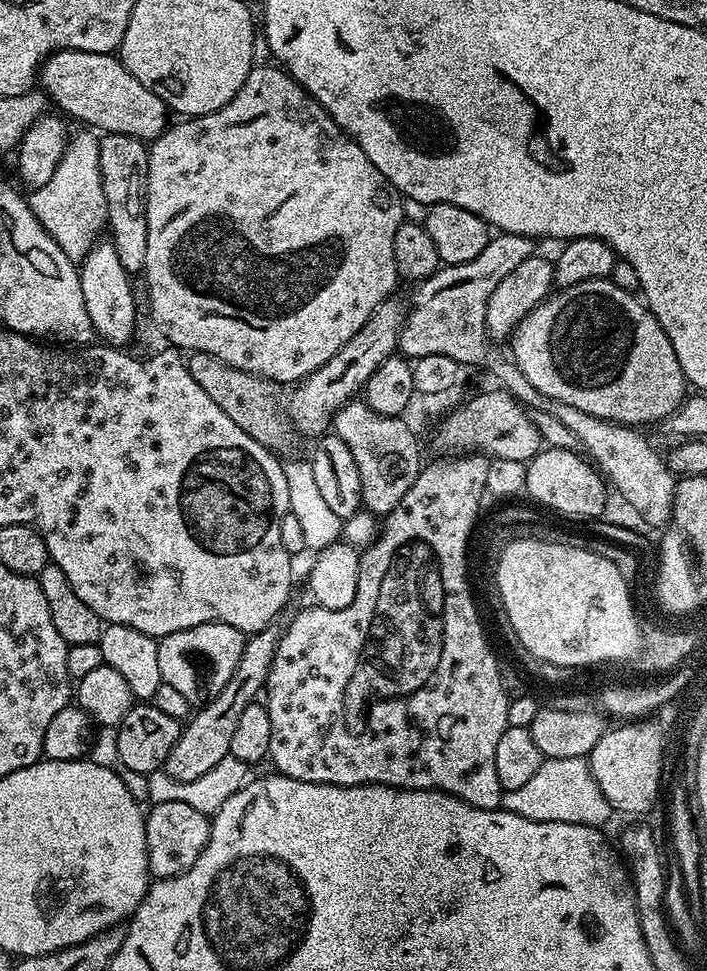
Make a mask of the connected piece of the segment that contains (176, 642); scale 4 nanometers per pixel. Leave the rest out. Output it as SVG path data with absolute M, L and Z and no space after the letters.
M225 624L190 626L190 630L178 630L169 636L159 637L158 670L161 681L179 690L189 705L203 706L222 694L226 682L230 682L230 676L242 658L245 639L245 633Z

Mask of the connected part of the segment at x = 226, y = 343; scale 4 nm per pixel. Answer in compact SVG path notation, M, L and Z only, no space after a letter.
M279 66L252 67L250 74L246 78L246 82L242 82L242 90L238 90L238 94L234 94L234 98L230 103L205 116L184 118L179 122L181 124L173 123L171 126L165 128L163 134L159 136L157 140L151 141L148 150L146 266L142 273L142 279L148 283L148 304L152 307L152 320L156 323L157 330L172 343L169 345L171 345L173 349L183 350L188 354L205 352L214 358L218 358L222 362L226 362L230 366L234 366L238 370L246 370L255 376L261 376L267 380L274 380L277 385L295 385L297 382L305 380L314 370L321 368L330 358L334 358L334 354L338 354L338 350L342 350L342 346L346 346L346 342L350 342L350 338L354 338L354 334L358 334L358 330L362 330L362 326L370 318L370 314L374 314L376 307L379 306L383 300L389 299L389 297L395 293L392 291L395 290L396 284L398 285L398 277L396 275L396 267L394 266L394 234L398 234L398 226L405 223L405 197L400 195L400 191L398 191L383 174L376 171L374 162L370 162L370 158L366 158L366 154L362 154L360 147L347 136L344 129L337 126L336 123L329 118L327 110L325 110L324 107L294 79L294 77L288 75L287 71Z

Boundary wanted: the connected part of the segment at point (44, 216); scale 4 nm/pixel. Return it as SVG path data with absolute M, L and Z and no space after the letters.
M80 130L80 132L69 139L67 148L61 156L61 160L54 170L54 176L50 178L40 189L33 191L30 196L32 212L38 218L38 222L42 224L46 231L54 238L54 242L58 242L58 246L62 248L65 254L71 260L80 262L87 256L92 245L97 243L99 232L103 233L106 228L108 219L108 211L106 210L106 194L102 194L102 178L98 170L98 146L99 139L91 131Z

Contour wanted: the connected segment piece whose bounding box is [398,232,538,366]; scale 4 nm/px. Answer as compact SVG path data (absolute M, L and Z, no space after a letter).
M509 232L493 235L486 250L470 262L442 266L434 275L419 281L412 304L407 309L400 331L398 348L405 357L442 354L452 358L459 366L480 364L488 352L490 341L486 330L486 302L494 294L494 286L511 274L526 258L537 255L537 241L530 236Z

